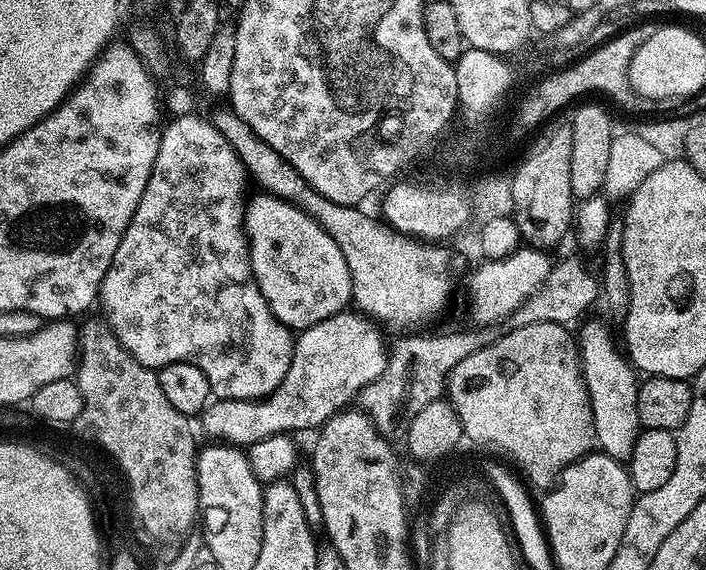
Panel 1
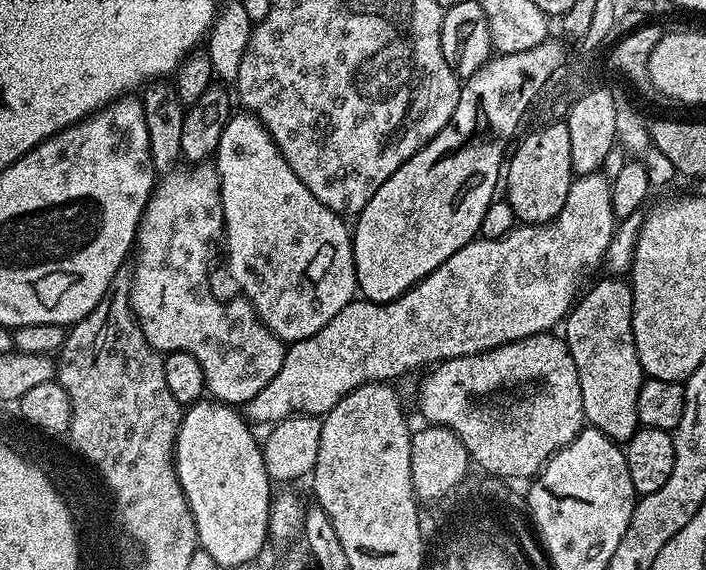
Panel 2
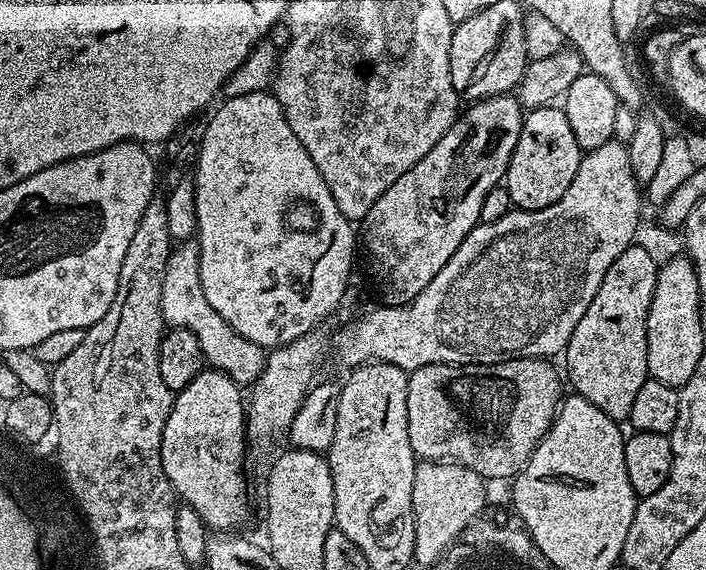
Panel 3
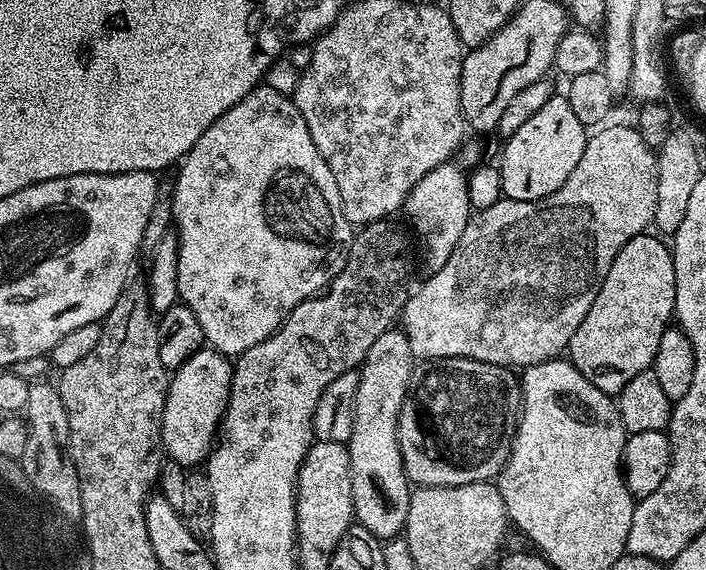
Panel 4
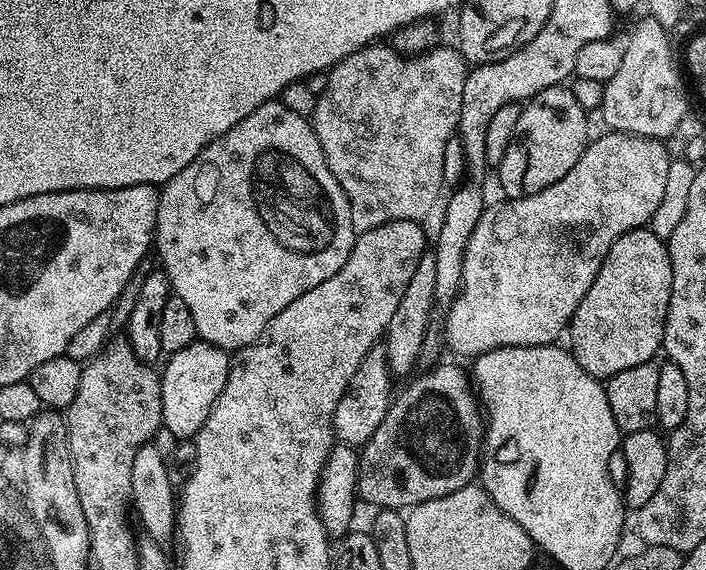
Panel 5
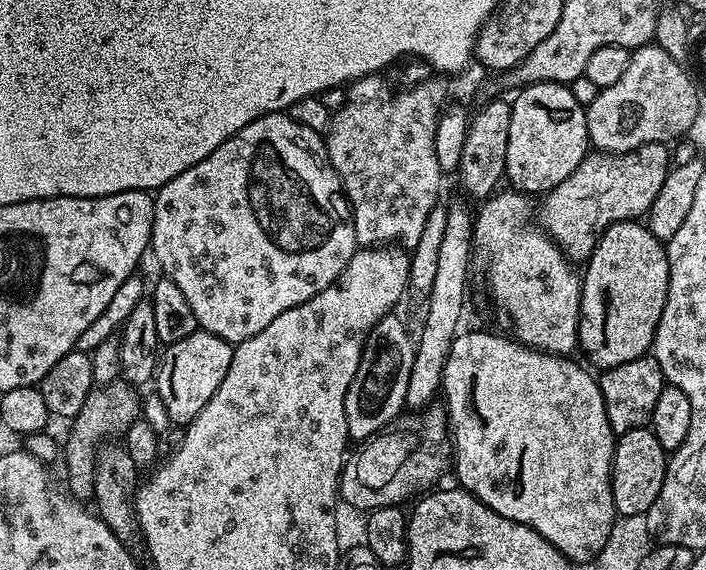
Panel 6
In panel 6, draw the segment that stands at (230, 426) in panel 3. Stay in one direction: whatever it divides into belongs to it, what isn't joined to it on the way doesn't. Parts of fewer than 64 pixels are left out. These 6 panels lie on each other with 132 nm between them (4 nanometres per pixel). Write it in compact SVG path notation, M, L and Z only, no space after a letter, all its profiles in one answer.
M197 330L190 334L190 338L182 338L182 342L174 342L163 349L154 377L154 387L166 405L166 414L170 414L173 425L191 424L202 406L214 398L214 390L222 386L222 378L226 378L226 370L230 370L232 350L233 345L203 330Z

